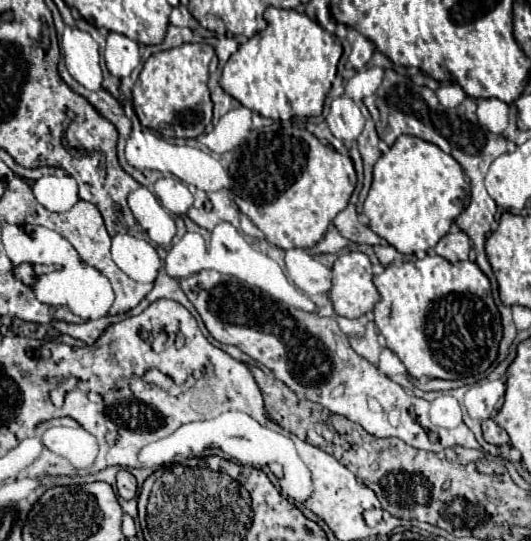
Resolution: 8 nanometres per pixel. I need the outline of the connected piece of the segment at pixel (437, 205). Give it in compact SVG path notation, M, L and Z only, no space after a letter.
M403 134L395 140L389 152L385 152L377 160L373 168L373 184L363 204L365 206L363 214L369 218L369 228L377 236L385 238L391 246L395 246L401 254L427 252L439 242L439 238L443 238L449 232L449 226L463 212L467 204L467 190L469 184L465 180L465 174L453 156L445 154L441 148L437 148L431 142Z

